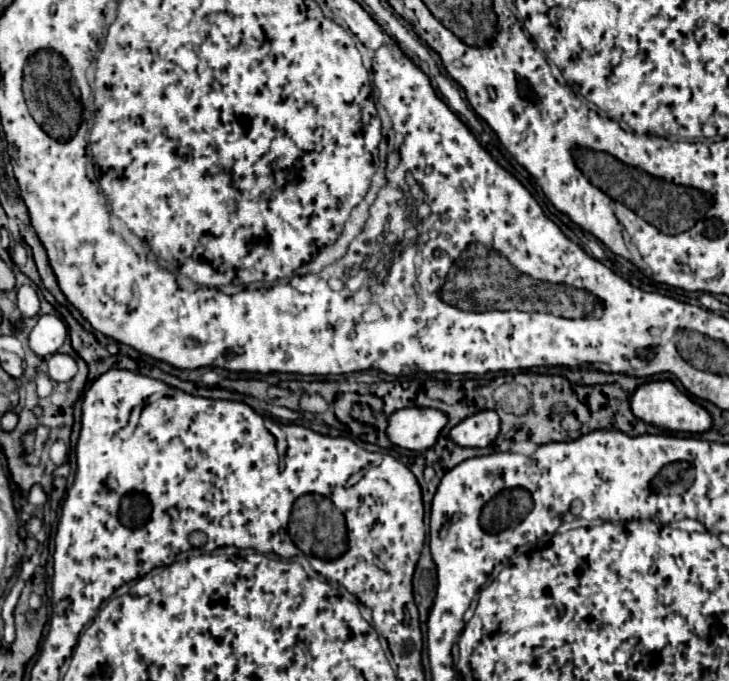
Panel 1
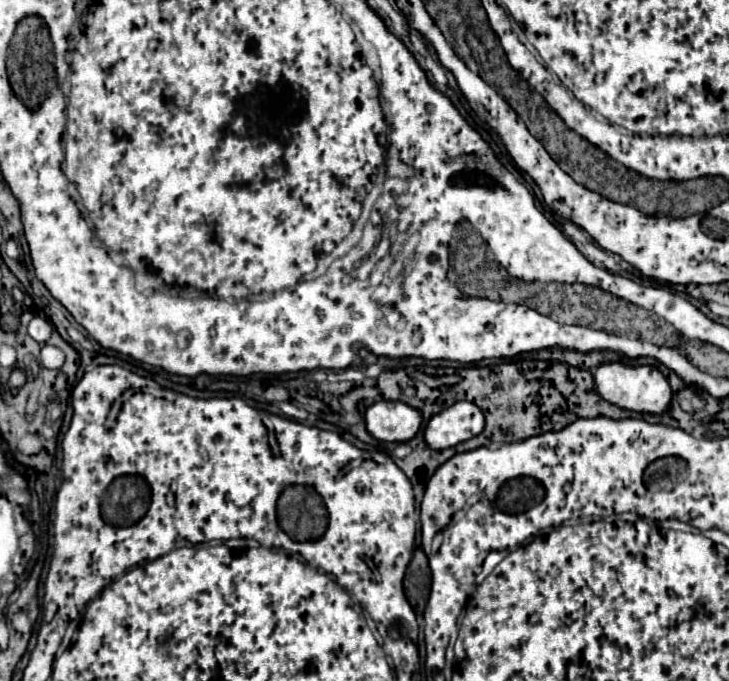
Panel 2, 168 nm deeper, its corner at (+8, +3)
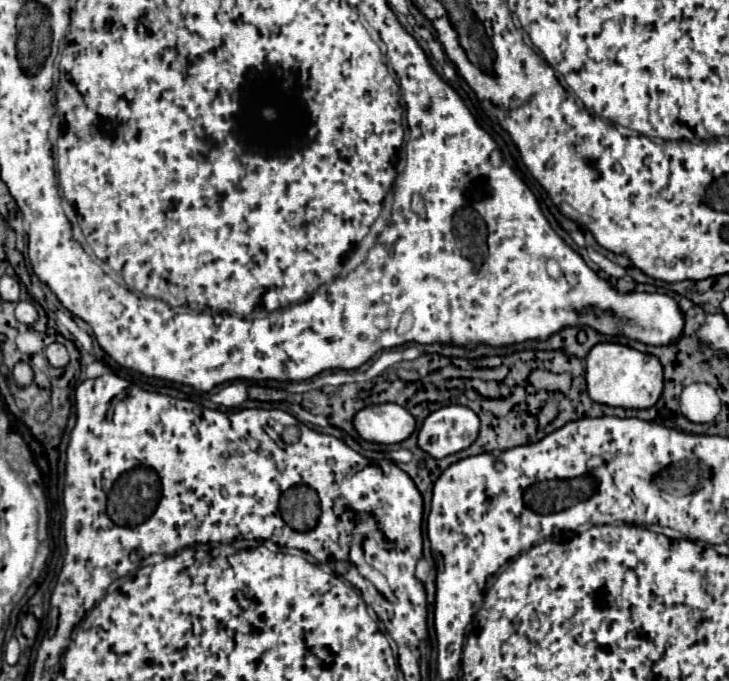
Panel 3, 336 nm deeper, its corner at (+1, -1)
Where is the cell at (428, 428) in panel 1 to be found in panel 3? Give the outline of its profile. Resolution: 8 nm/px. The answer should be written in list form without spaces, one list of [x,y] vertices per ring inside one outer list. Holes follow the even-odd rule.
[[[397,403],[369,405],[355,415],[353,423],[363,439],[383,445],[405,441],[417,427],[415,417]]]

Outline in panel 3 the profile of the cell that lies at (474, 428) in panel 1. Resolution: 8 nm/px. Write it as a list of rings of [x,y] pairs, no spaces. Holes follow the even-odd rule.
[[[447,405],[423,421],[417,443],[433,459],[443,459],[467,449],[477,439],[479,427],[481,421],[475,411],[463,405]]]

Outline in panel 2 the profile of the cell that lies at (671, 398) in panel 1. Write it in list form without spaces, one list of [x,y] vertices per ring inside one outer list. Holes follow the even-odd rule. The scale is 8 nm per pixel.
[[[622,361],[614,363],[602,363],[594,371],[594,387],[596,393],[602,395],[612,405],[618,405],[622,409],[630,409],[636,413],[654,413],[660,415],[668,409],[670,399],[672,399],[672,389],[666,381],[666,377],[650,365],[628,365]]]

